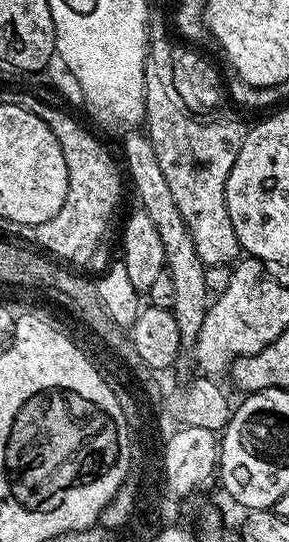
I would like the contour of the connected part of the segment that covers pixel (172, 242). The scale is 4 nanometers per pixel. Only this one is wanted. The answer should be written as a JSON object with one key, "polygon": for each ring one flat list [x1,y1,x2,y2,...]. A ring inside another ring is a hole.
{"polygon":[[130,131,122,141,122,153,126,156,124,169,128,174,128,181,134,184,138,192,141,212,146,213,156,225,160,242,163,243,165,253,165,272,172,275,174,288,174,318,176,327,180,329,183,346,193,346,204,323,204,315,208,308,206,297,207,266,203,265,200,255,196,255,196,247,192,243,192,235,188,235,188,227,176,211,176,201,172,199,172,191,168,191,168,179,164,179,164,171,160,171,160,163,156,159,156,151,152,147,149,136,142,131]]}

